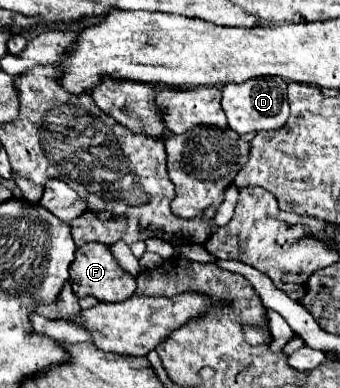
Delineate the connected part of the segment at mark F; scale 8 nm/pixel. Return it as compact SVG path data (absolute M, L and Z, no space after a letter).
M85 243L83 247L79 247L75 251L75 261L71 265L71 287L73 287L73 293L77 297L87 297L87 295L93 295L97 297L99 301L105 301L105 303L115 303L115 301L125 301L129 299L135 289L137 289L137 283L135 283L135 277L127 271L123 271L113 253L109 251L107 245L103 243Z

